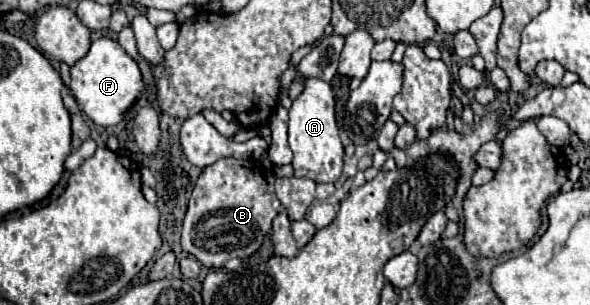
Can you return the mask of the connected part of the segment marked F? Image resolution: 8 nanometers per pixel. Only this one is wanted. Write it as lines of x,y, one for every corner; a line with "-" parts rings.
100,37
92,41
90,51
76,65
70,67
72,75
72,95
78,101
78,107
96,123
96,125
118,125
124,119
124,113
136,103
144,91
142,73
138,63
118,45
118,41

